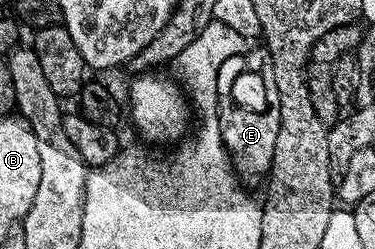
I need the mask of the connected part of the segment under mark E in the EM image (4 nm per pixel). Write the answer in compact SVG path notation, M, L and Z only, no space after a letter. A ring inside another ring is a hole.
M258 48L253 55L251 54L235 56L227 60L223 68L219 68L215 122L223 136L225 151L229 154L233 169L238 175L245 177L246 174L249 178L264 179L273 163L275 136L279 136L279 91L275 89L273 63L267 60L266 51ZM244 74L257 74L257 82L261 85L262 92L265 93L261 98L262 104L265 105L262 110L248 110L243 103L233 99L233 94L229 89L236 84L237 78L243 77Z

